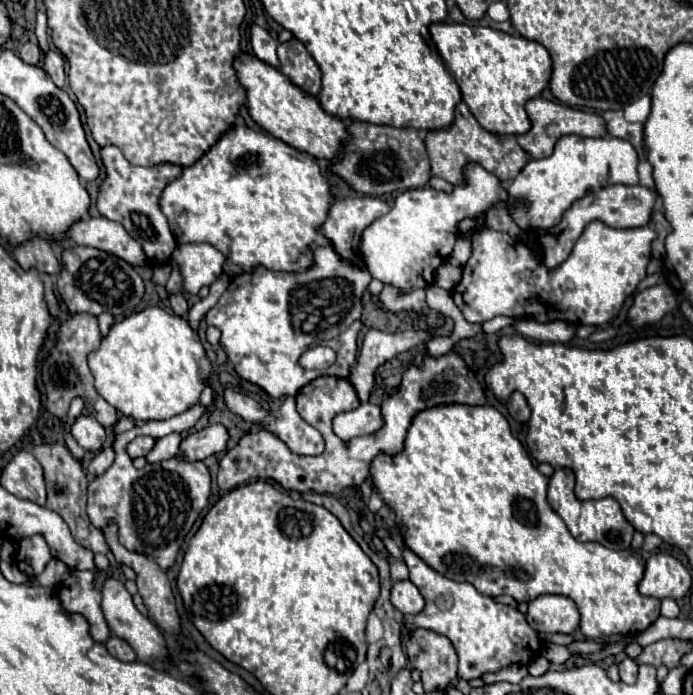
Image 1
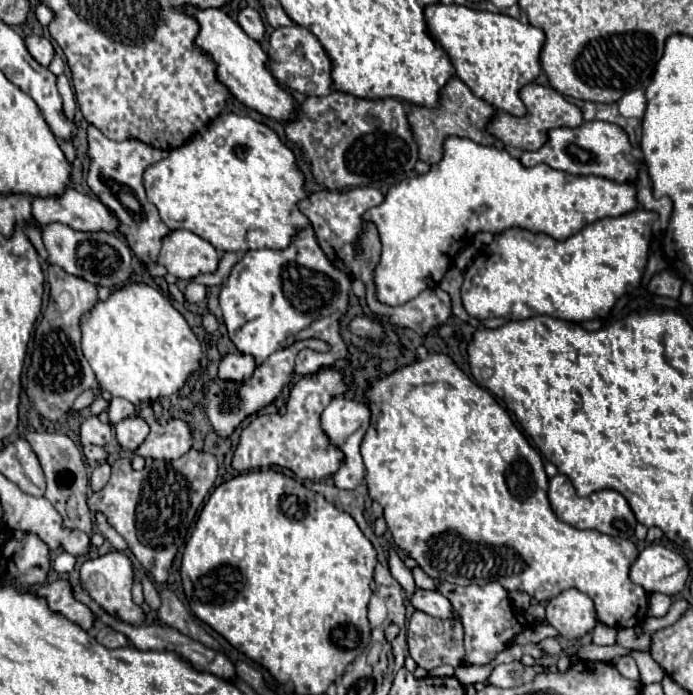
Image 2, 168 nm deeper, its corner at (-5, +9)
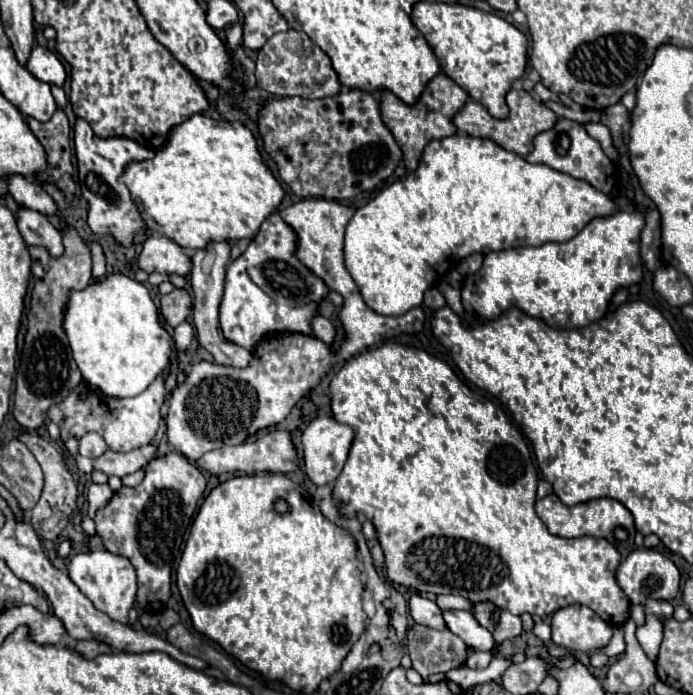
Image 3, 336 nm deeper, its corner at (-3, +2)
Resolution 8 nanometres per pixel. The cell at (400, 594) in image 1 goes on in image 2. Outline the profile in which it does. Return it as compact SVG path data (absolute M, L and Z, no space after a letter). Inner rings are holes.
M416 589L412 595L410 595L410 601L416 609L432 615L432 617L438 617L438 619L458 619L458 615L454 613L450 601L438 593L438 591L424 591L424 589Z

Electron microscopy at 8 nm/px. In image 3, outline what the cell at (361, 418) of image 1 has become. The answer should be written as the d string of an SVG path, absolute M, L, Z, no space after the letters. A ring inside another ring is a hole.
M318 416L314 418L302 432L302 454L304 454L304 472L306 476L316 484L316 486L326 486L330 482L336 482L336 478L340 476L348 452L352 448L354 442L354 428L350 428L348 424L338 422L332 416Z

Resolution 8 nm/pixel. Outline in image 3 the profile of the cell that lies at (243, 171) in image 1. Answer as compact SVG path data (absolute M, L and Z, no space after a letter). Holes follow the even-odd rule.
M204 114L190 116L186 122L172 128L168 144L158 150L152 160L128 164L122 180L130 188L146 226L154 234L176 240L186 250L204 250L208 242L254 240L262 222L284 200L284 190L262 160L254 134L242 122L214 120Z

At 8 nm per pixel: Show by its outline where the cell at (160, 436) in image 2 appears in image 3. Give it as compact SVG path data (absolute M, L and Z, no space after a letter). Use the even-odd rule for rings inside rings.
M70 436L70 438L64 442L64 446L66 446L66 450L76 458L78 468L80 468L82 472L86 472L86 474L90 474L92 468L98 468L98 470L106 472L108 476L114 474L114 476L124 478L126 474L132 474L132 472L136 472L136 470L148 466L148 464L158 456L158 448L156 448L154 444L146 444L146 446L142 446L142 448L136 448L136 450L130 450L130 452L124 452L124 454L108 450L104 456L100 456L100 458L96 458L96 460L88 460L88 458L84 458L84 456L78 454L78 450L74 448L74 446L76 446L74 442L76 442L74 436Z

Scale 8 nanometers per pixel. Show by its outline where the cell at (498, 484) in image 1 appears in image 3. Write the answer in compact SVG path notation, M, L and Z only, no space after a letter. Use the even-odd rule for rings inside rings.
M386 344L382 348L368 350L360 356L354 356L352 360L348 360L342 366L342 370L332 378L330 390L332 390L332 416L342 424L352 426L356 432L348 462L334 484L334 498L342 500L342 504L344 504L342 514L344 516L356 516L358 512L364 512L366 518L370 518L374 522L374 526L378 530L378 540L384 548L384 562L386 562L388 578L392 582L402 584L402 586L410 586L420 592L430 592L430 594L458 594L458 596L464 596L472 602L474 600L490 600L498 608L506 608L518 616L522 616L524 612L530 612L532 616L548 618L556 610L566 608L570 604L586 604L604 622L608 622L612 626L626 624L626 620L630 618L630 600L616 582L616 568L622 562L620 552L604 538L602 540L592 538L592 536L562 538L562 536L554 536L548 532L546 524L538 518L538 514L534 510L536 488L538 488L538 470L532 462L530 448L524 442L522 434L510 424L502 406L494 404L492 400L488 400L482 394L472 392L466 386L466 382L462 382L444 360L434 358L424 350L406 348L400 344Z

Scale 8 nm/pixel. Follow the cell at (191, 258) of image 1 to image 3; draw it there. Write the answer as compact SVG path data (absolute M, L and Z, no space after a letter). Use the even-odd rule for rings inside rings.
M150 236L142 244L138 268L142 268L148 274L160 272L166 276L170 276L170 274L188 276L192 272L192 258L172 238Z

